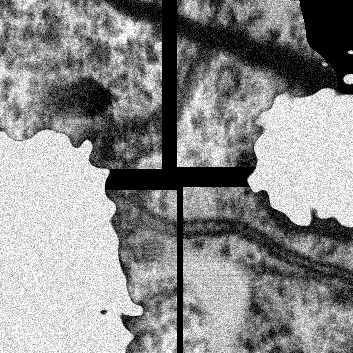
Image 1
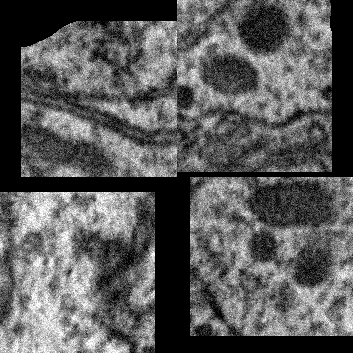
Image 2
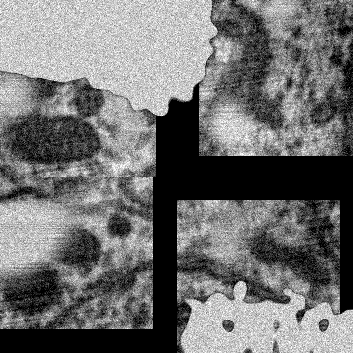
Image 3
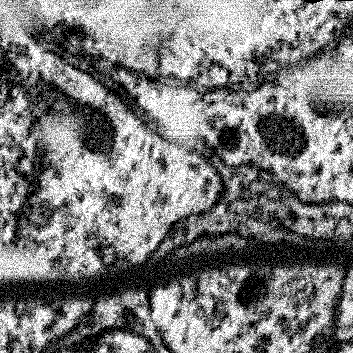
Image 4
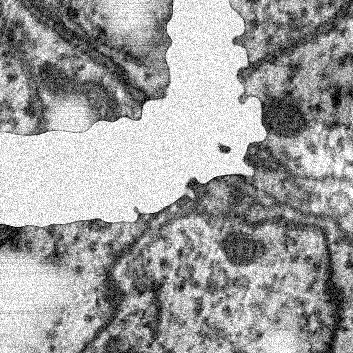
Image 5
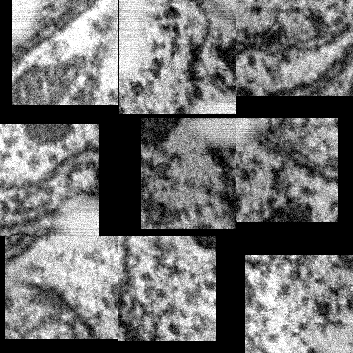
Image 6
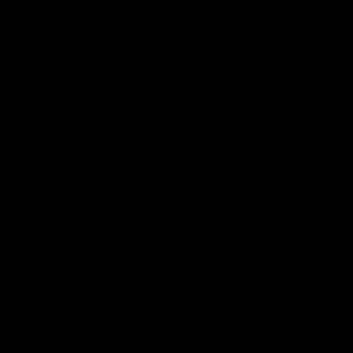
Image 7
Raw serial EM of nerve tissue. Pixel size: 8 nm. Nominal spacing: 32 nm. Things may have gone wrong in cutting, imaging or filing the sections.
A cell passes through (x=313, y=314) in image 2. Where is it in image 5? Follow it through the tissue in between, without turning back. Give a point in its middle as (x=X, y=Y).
(x=234, y=299)

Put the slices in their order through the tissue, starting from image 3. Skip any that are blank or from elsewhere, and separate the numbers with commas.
3, 2, 4, 1, 5, 6

